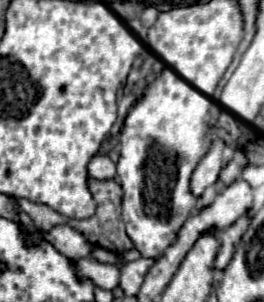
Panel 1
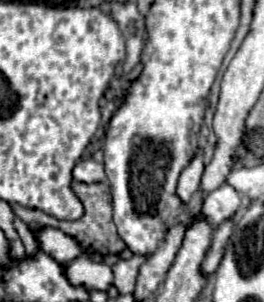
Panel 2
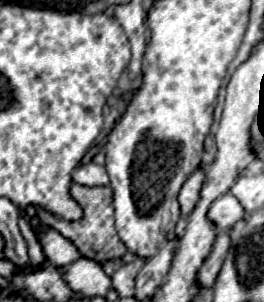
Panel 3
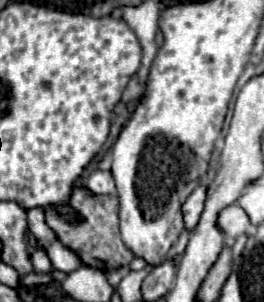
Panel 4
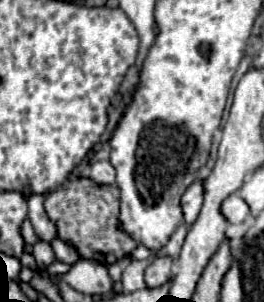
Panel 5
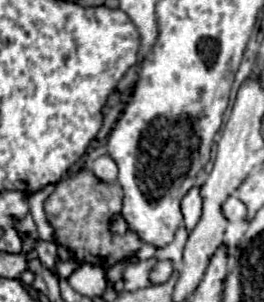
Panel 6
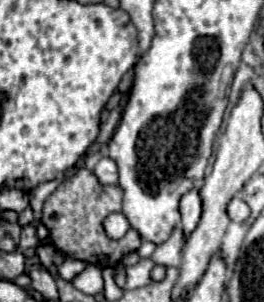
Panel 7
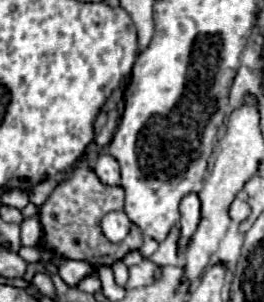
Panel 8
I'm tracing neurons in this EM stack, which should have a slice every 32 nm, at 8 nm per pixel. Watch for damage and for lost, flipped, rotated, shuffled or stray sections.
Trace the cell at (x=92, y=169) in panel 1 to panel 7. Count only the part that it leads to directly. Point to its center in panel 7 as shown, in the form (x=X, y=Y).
(x=107, y=171)

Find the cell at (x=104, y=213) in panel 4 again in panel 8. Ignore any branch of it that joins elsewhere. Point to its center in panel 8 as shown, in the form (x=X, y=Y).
(x=72, y=216)

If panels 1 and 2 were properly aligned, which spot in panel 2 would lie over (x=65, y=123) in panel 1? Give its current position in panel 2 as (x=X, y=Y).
(x=50, y=129)

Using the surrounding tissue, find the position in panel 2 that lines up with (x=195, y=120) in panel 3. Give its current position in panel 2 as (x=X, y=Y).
(x=191, y=112)

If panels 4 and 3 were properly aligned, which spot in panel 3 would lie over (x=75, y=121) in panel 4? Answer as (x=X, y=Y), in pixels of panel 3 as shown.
(x=68, y=113)

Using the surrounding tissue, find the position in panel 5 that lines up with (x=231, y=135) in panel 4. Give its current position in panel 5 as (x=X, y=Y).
(x=229, y=123)

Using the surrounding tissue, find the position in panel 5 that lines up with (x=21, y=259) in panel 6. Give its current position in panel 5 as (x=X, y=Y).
(x=18, y=259)

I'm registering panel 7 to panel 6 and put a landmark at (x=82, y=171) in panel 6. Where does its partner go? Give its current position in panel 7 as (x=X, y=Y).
(x=82, y=174)

